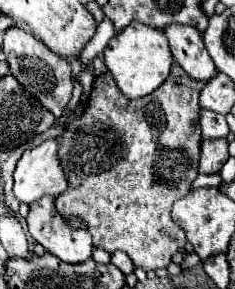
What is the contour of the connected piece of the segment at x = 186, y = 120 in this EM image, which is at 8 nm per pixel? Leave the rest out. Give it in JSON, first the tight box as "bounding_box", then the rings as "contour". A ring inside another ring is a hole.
{"bounding_box":[56,65,206,271],"contour":[[[172,65],[170,77],[154,93],[142,99],[128,99],[118,89],[110,73],[98,75],[88,97],[84,113],[74,119],[60,137],[60,161],[68,179],[68,187],[56,197],[56,209],[64,221],[72,217],[84,221],[92,243],[108,253],[124,251],[130,255],[134,267],[156,271],[168,267],[176,253],[184,251],[186,235],[170,217],[172,203],[190,191],[198,175],[200,161],[200,123],[198,123],[198,95],[206,83],[192,79],[180,65]]]}

